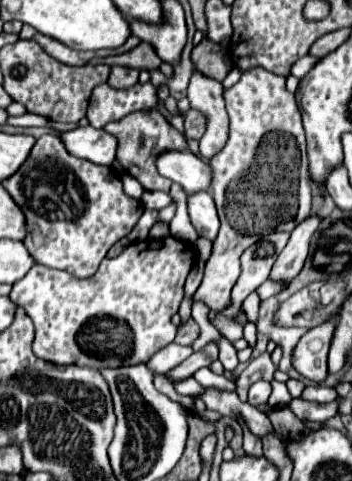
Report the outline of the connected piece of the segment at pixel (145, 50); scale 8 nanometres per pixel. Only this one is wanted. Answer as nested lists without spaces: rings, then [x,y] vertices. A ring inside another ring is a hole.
[[[140,43],[138,47],[134,47],[132,51],[124,53],[124,55],[114,55],[103,58],[103,63],[110,67],[121,65],[124,67],[134,67],[134,69],[158,69],[162,59],[154,53],[154,47],[150,47],[148,43]]]

